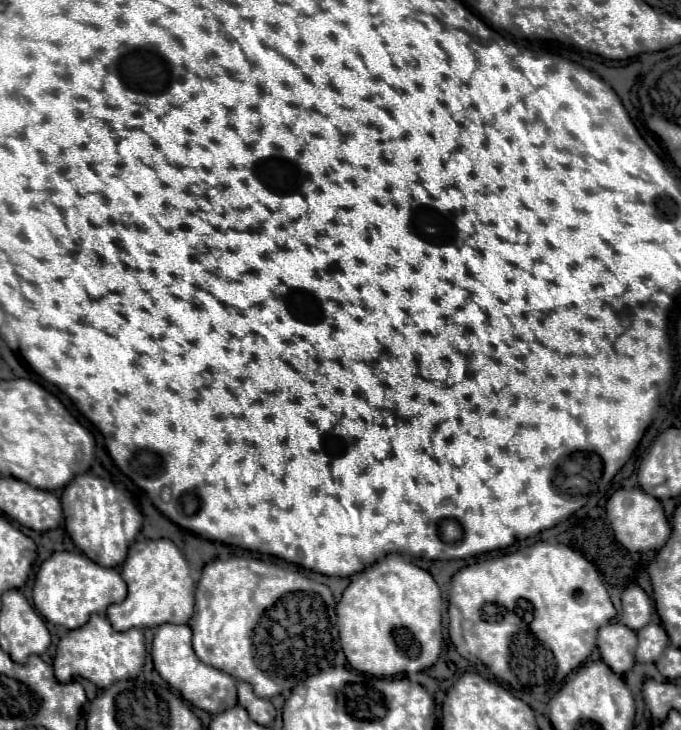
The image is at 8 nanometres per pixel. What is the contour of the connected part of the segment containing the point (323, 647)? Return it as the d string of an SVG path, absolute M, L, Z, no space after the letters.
M229 558L225 562L207 564L195 590L195 614L189 620L189 628L193 630L193 650L199 660L237 680L249 682L259 698L273 698L283 690L291 690L307 676L329 670L339 648L331 590L297 570L259 558Z

